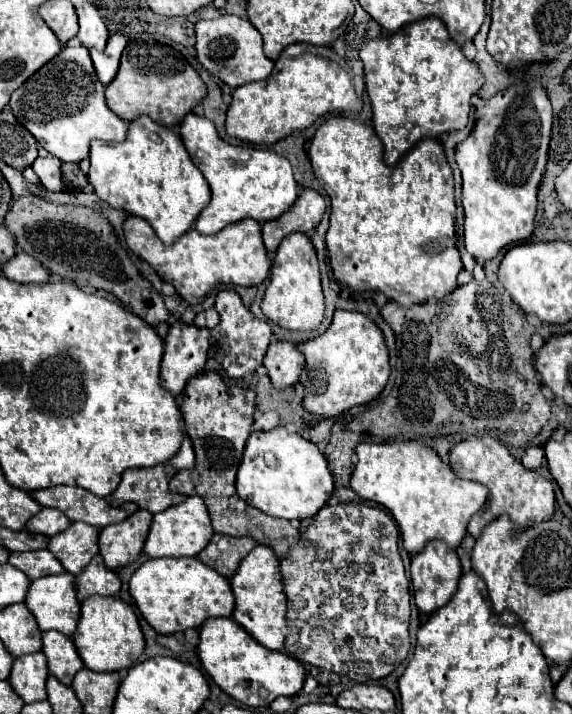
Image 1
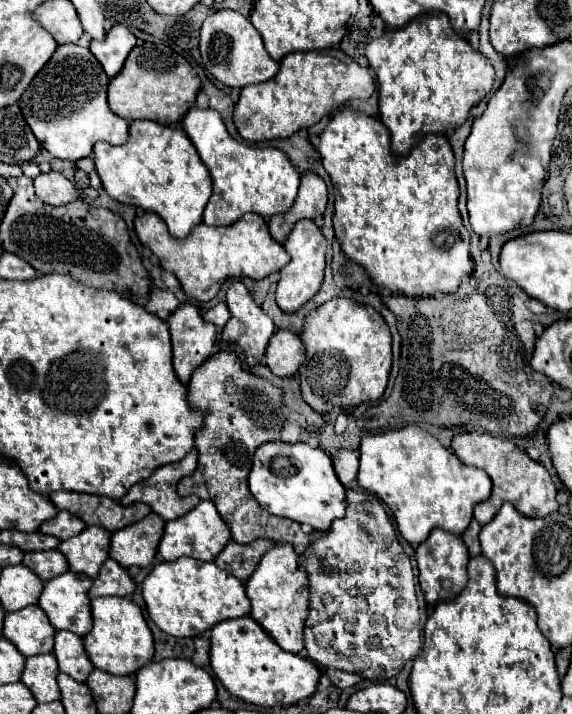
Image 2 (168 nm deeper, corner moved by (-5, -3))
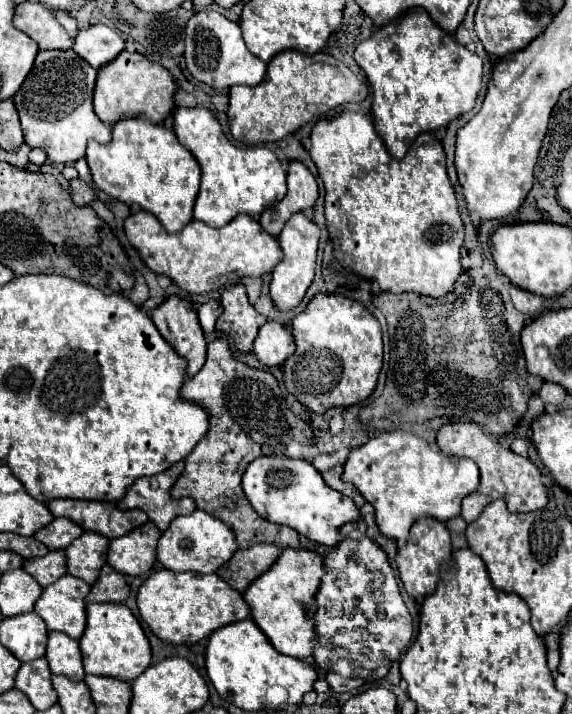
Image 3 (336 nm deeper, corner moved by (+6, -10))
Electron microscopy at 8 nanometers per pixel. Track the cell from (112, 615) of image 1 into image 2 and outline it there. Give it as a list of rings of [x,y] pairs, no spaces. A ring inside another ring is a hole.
[[[97,597],[91,601],[93,629],[83,637],[91,663],[111,675],[133,675],[147,665],[155,653],[151,629],[143,617],[143,611],[131,599],[121,597]]]

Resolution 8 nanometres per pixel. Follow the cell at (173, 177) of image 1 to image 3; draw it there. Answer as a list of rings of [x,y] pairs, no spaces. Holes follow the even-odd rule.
[[[142,118],[120,120],[112,126],[110,144],[88,144],[86,160],[92,182],[102,192],[130,208],[154,214],[168,232],[180,232],[192,220],[192,208],[200,188],[200,166],[172,130]]]

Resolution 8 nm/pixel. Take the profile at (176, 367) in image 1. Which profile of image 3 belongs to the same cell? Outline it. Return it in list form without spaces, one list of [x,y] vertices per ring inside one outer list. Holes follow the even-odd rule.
[[[170,296],[152,310],[152,320],[162,338],[180,358],[186,360],[186,376],[200,372],[206,360],[206,340],[198,324],[194,304],[184,298]]]

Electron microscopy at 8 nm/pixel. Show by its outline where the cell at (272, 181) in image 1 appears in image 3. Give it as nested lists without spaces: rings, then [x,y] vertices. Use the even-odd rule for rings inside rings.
[[[176,108],[174,132],[178,142],[194,154],[202,168],[202,184],[194,204],[194,220],[220,228],[238,214],[260,218],[264,210],[286,196],[286,172],[282,170],[278,156],[266,146],[234,146],[224,136],[216,116],[208,108]]]

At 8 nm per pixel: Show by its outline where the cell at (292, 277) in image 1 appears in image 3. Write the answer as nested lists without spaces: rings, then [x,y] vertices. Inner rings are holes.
[[[294,214],[282,234],[278,236],[280,248],[284,252],[282,262],[274,268],[272,272],[272,282],[270,282],[270,296],[272,302],[278,310],[290,310],[294,306],[298,306],[306,294],[306,290],[310,288],[312,280],[314,280],[314,266],[316,266],[316,252],[318,252],[318,238],[320,238],[320,228],[308,220],[304,214]]]

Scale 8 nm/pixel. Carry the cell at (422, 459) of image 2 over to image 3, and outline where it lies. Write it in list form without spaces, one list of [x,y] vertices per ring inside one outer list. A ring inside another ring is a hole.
[[[394,430],[382,432],[366,444],[352,448],[342,478],[354,484],[366,502],[374,506],[380,532],[402,546],[418,518],[430,516],[448,522],[460,516],[460,504],[468,494],[476,492],[480,472],[472,460],[446,456],[434,444],[430,446],[410,432]]]

